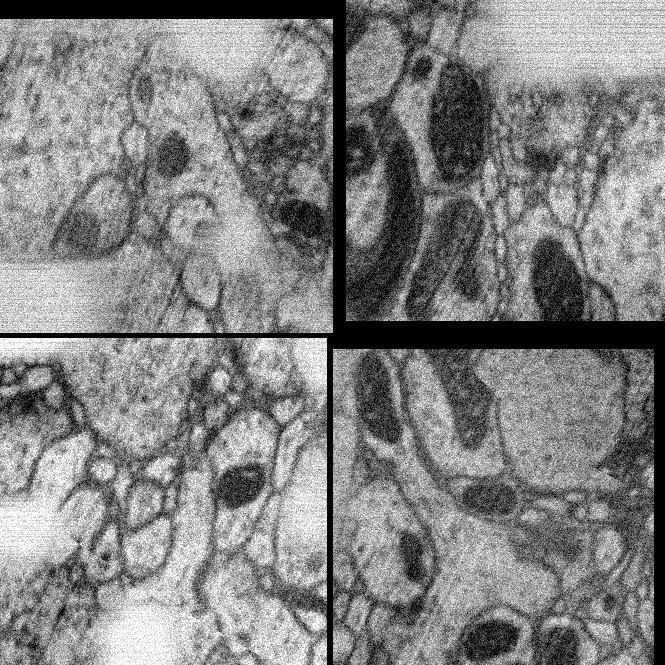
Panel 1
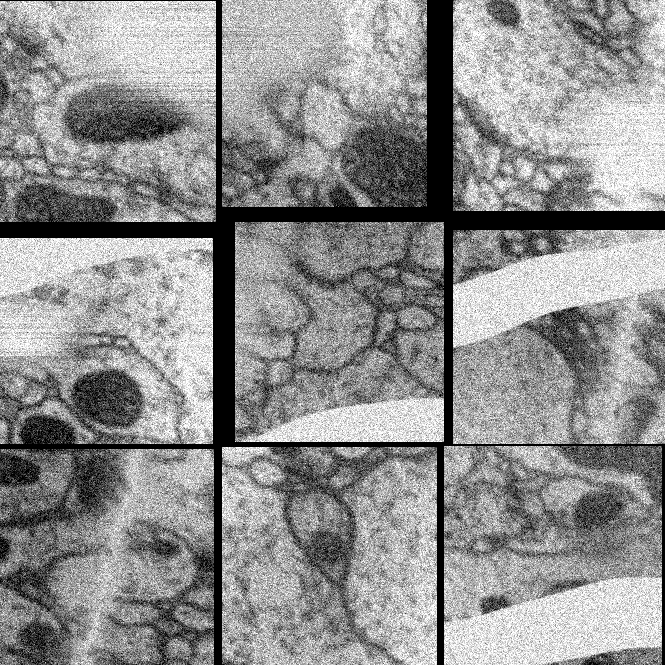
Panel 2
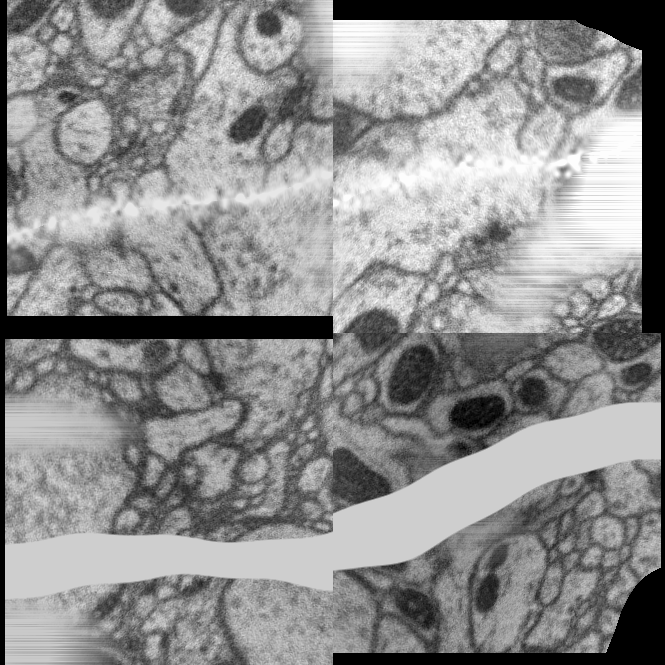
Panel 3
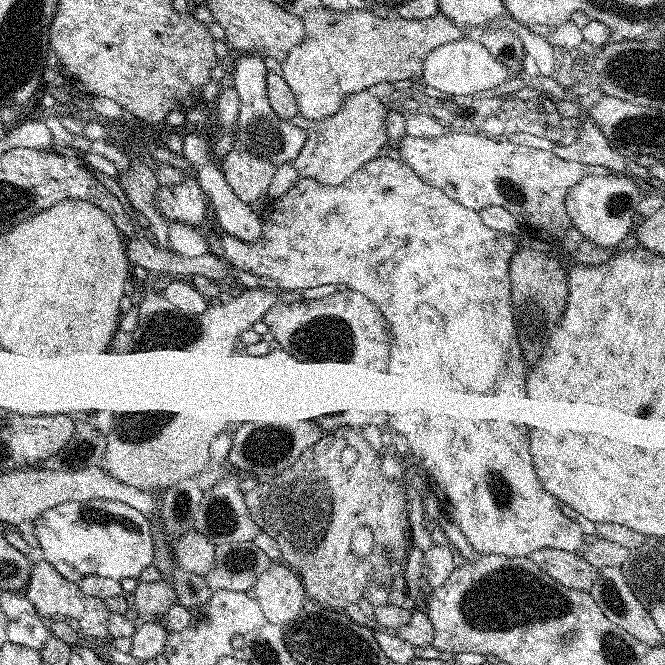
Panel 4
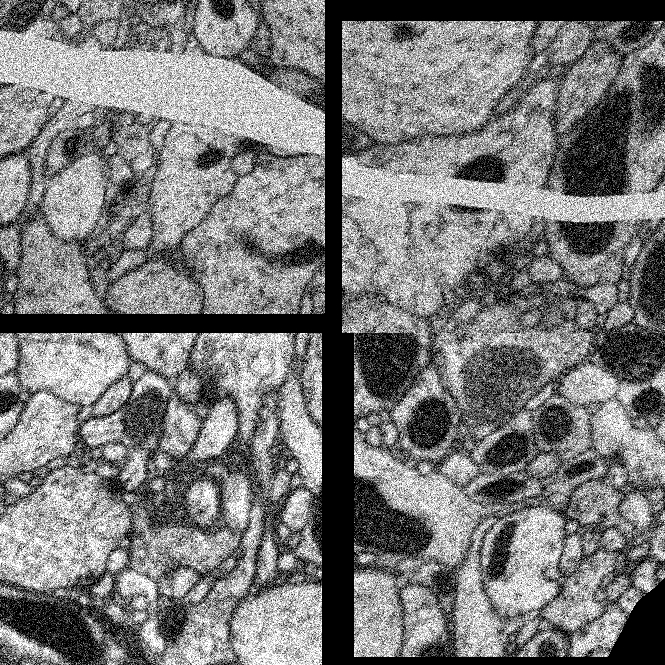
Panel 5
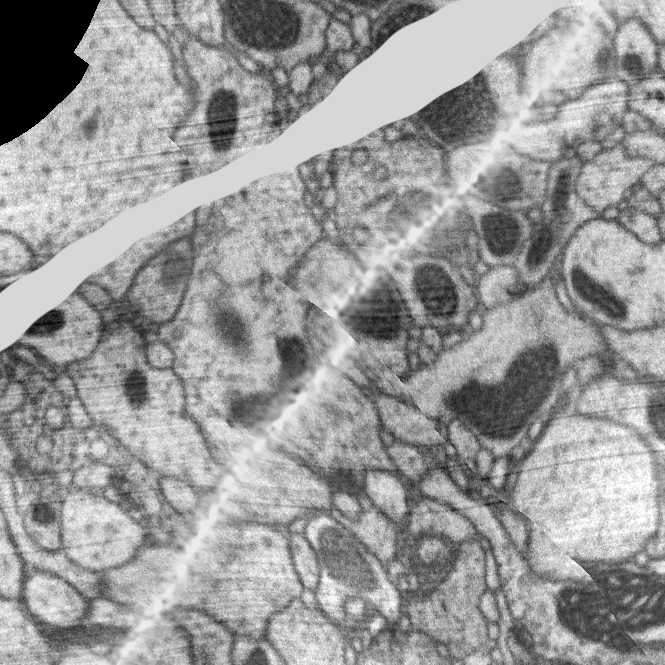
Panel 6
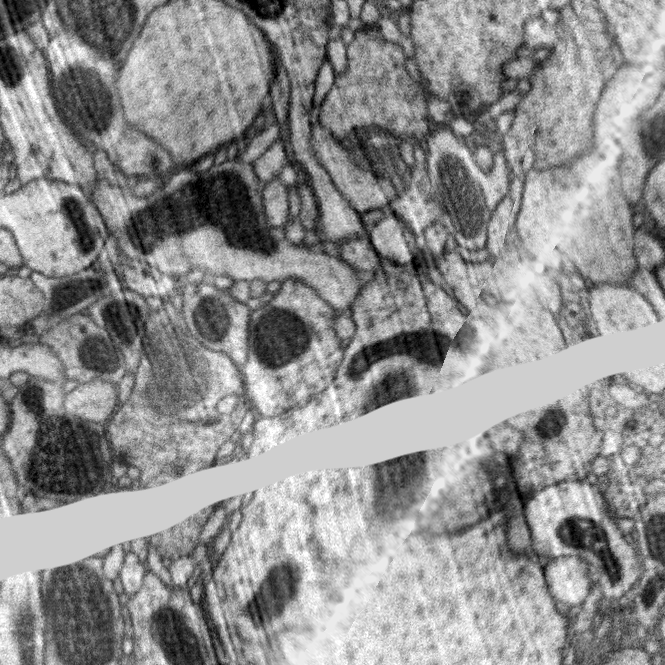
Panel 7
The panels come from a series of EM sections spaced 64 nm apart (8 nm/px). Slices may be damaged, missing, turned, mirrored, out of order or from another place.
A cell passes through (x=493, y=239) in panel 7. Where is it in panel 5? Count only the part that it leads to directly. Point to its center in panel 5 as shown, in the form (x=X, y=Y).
(x=112, y=399)

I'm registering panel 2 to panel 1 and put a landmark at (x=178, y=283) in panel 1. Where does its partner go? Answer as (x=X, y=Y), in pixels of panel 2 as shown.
(x=403, y=462)

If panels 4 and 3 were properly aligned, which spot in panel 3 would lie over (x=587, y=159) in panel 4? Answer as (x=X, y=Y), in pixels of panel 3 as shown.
(x=209, y=41)

